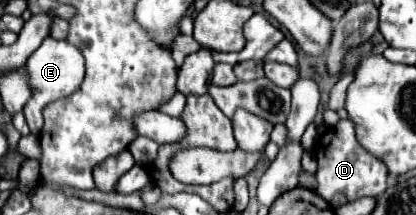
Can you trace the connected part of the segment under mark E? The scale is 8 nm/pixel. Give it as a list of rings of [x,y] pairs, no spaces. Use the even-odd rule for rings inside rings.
[[[47,37],[41,47],[27,59],[27,69],[29,69],[29,85],[31,85],[31,99],[27,101],[23,115],[27,119],[27,125],[31,133],[39,133],[43,127],[43,107],[51,103],[51,99],[61,99],[71,95],[83,81],[85,75],[85,59],[81,51],[71,45],[69,41],[57,41],[53,37]]]

